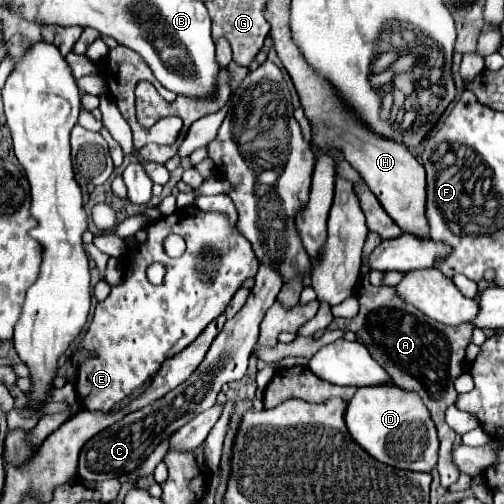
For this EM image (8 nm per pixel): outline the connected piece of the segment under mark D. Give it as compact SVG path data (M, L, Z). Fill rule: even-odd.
M394 384L358 388L348 402L346 426L352 438L376 460L402 468L430 472L438 462L436 426L422 398L416 392L406 392Z

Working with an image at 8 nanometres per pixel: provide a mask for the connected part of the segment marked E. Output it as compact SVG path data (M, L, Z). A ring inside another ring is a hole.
M192 204L186 208L178 208L174 214L152 222L150 226L146 226L146 230L148 240L130 250L130 254L134 256L134 272L126 276L120 282L120 286L114 286L104 302L98 302L92 324L80 344L80 348L96 352L94 358L80 366L76 376L78 400L86 410L110 412L112 406L130 396L132 390L140 388L146 380L154 378L154 374L160 370L166 358L186 348L212 320L224 314L228 302L242 286L242 280L254 278L258 272L258 260L252 252L250 242L236 230L234 224L230 224L230 220L226 220L226 216L222 216L222 212L202 212L198 206ZM168 234L178 234L186 240L188 248L180 258L170 258L164 252L162 242ZM156 262L166 268L166 276L160 286L150 284L146 278L146 268Z

